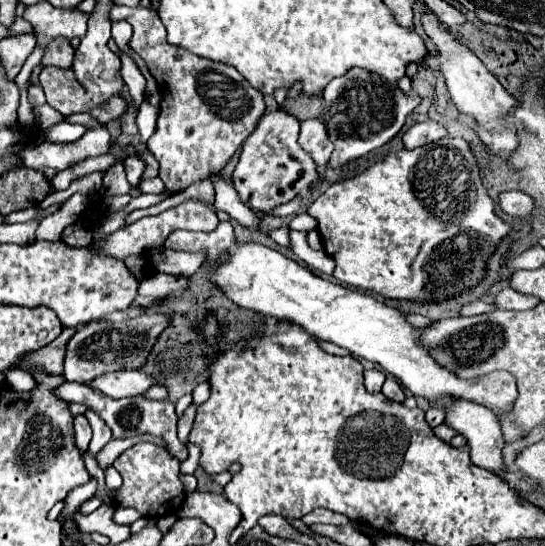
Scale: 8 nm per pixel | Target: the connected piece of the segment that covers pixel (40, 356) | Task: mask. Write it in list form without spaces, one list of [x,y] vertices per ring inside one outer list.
[[[63,328],[63,332],[49,342],[45,348],[33,350],[29,354],[25,354],[25,358],[17,364],[19,370],[31,374],[33,370],[43,370],[45,374],[53,374],[59,376],[63,372],[63,356],[65,356],[65,342],[75,334],[75,328]]]

